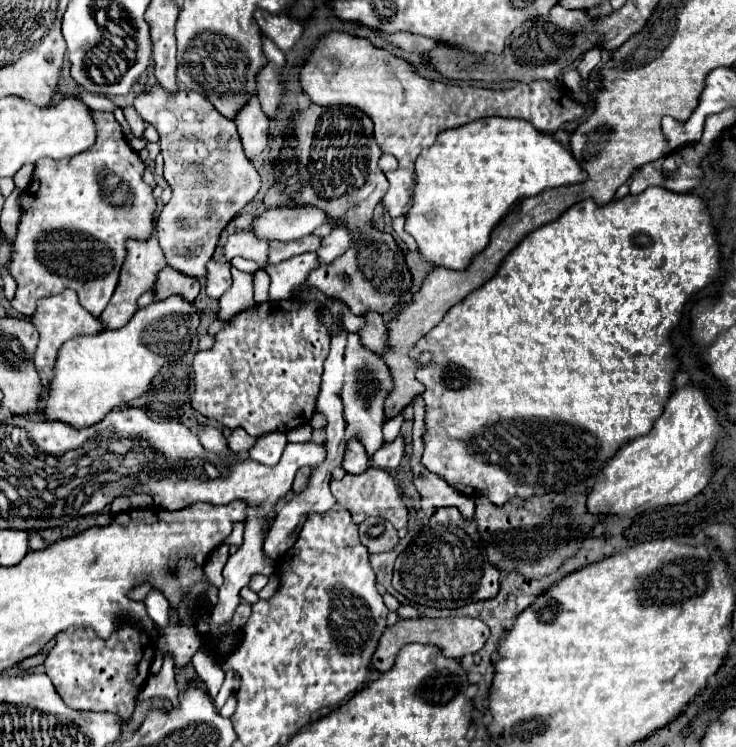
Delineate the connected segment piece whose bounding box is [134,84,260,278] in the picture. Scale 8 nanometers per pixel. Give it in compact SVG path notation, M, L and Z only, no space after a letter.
M156 84L144 92L138 92L134 98L134 108L138 114L150 122L160 134L160 146L164 156L164 180L172 188L172 200L162 208L156 220L156 236L166 254L168 266L194 278L206 276L206 262L212 258L218 238L226 224L234 218L238 210L242 210L260 190L260 176L252 162L246 158L240 136L232 120L216 112L212 102L198 90L190 90L180 86L178 90L166 90Z

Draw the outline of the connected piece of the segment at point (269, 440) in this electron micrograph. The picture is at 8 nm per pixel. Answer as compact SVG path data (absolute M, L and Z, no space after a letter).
M282 432L266 434L266 436L256 440L256 444L248 450L248 456L266 466L272 467L279 462L286 442L288 442L286 434L282 434Z

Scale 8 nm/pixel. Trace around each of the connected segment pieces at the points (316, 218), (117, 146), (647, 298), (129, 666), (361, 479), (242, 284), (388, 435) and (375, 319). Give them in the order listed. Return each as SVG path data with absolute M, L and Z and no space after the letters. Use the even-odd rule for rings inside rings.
M296 206L296 208L270 208L262 210L252 230L260 240L298 240L312 234L318 226L326 222L326 214L314 206Z
M92 110L92 118L96 124L94 146L72 158L38 160L34 168L34 178L18 200L22 214L18 222L18 232L10 246L8 272L18 284L18 290L12 298L12 306L26 318L34 312L38 298L58 294L64 288L74 290L78 294L80 304L92 316L98 318L118 284L118 272L126 256L124 242L130 238L146 240L154 232L152 210L156 210L156 200L152 196L152 188L142 180L146 164L130 148L112 112Z
M660 186L646 188L638 196L628 194L604 206L598 206L592 198L582 200L570 206L556 220L532 230L502 260L504 264L498 266L494 278L476 288L472 296L466 296L460 304L452 306L442 322L436 324L432 332L428 332L410 352L410 358L416 362L416 378L424 384L424 392L420 394L426 404L424 454L420 458L422 466L446 480L460 494L470 498L486 496L498 506L508 502L512 496L530 498L548 492L566 492L596 476L604 466L604 460L608 460L608 456L612 456L612 452L616 452L624 440L634 440L636 436L644 436L648 430L652 430L652 420L660 416L660 408L664 408L668 402L676 372L670 332L680 322L682 308L688 298L718 278L718 260L720 250L704 202L694 194L678 194ZM422 352L432 354L426 364L420 362Z
M122 622L108 638L96 636L92 628L68 628L56 636L54 648L44 662L46 674L54 682L56 692L70 708L112 712L122 720L130 720L136 696L142 690L152 662L152 638L146 630Z
M370 466L362 474L346 474L342 480L330 482L330 490L332 490L336 502L342 504L344 508L348 508L354 524L362 524L368 516L378 516L378 518L392 522L394 528L406 528L408 510L404 508L404 500L398 492L396 480L386 470Z
M232 268L232 286L230 290L220 298L220 308L218 308L218 320L230 320L234 314L254 306L254 288L252 288L252 274L240 272Z
M398 416L398 418L392 418L392 420L388 420L388 422L384 422L384 426L382 426L382 434L384 434L384 442L388 444L388 442L392 442L398 434L400 434L400 426L402 426L402 416Z
M368 310L364 314L364 318L366 318L366 324L358 330L360 344L364 348L374 350L376 354L384 352L384 318L382 318L382 314Z

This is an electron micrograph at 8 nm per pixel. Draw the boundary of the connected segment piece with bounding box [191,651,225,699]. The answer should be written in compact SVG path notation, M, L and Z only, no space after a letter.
M197 651L191 659L197 677L205 685L211 699L214 699L224 682L225 673L202 651Z

